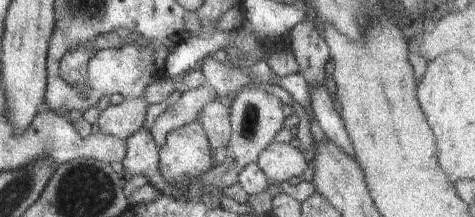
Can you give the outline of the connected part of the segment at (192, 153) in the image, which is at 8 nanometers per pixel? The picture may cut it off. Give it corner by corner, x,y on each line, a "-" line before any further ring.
198,120
169,132
165,144
158,148
159,174
167,182
196,181
213,166
215,166
213,150

